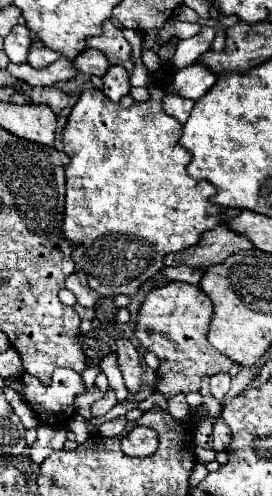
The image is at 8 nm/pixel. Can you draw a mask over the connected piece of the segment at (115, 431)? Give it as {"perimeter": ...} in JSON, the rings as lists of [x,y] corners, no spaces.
{"perimeter":[[[117,417],[117,419],[105,421],[105,423],[99,427],[99,435],[109,437],[109,439],[115,439],[115,437],[119,437],[119,435],[125,433],[125,425],[127,425],[127,417]]]}

